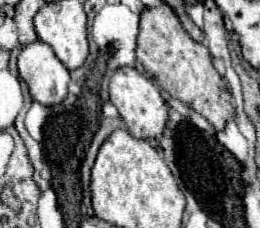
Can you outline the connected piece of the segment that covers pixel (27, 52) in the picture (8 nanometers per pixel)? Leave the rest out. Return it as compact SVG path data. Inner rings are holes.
M36 40L24 46L18 56L18 70L36 102L52 106L64 102L68 96L68 68L46 42Z

